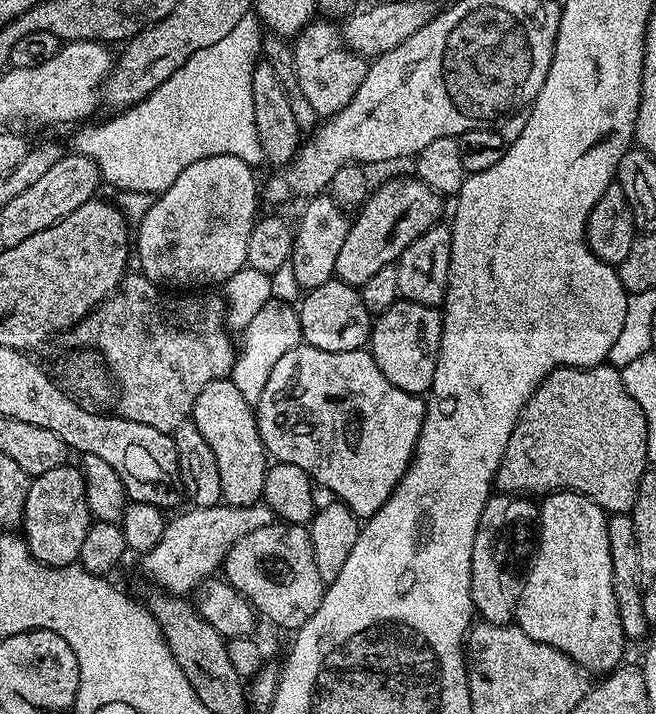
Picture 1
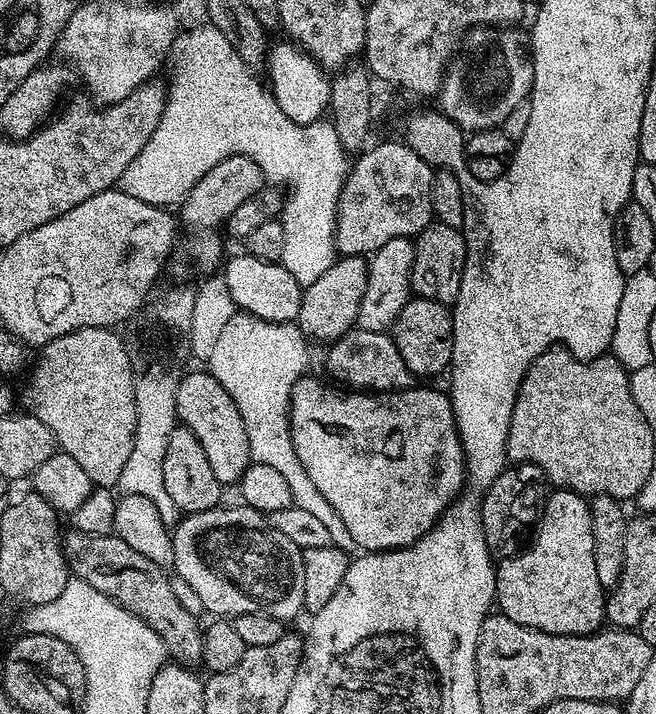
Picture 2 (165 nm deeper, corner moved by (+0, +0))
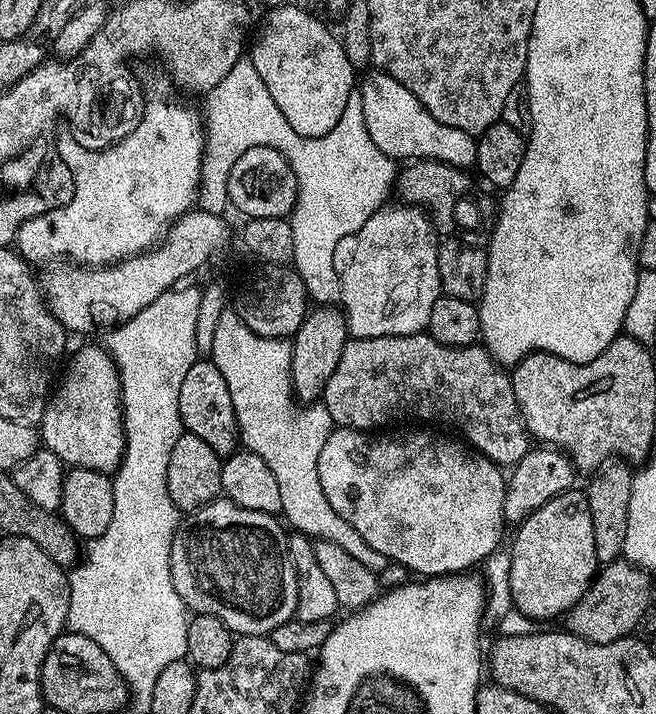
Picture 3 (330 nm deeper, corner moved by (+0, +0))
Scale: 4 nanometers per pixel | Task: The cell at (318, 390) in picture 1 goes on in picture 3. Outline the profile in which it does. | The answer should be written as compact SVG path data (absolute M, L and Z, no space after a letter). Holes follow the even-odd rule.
M333 427L322 450L318 454L318 482L322 482L322 494L326 494L326 502L334 506L358 534L366 542L366 546L374 546L378 554L382 554L393 565L401 564L404 568L409 568L412 572L420 572L421 577L431 578L433 576L446 576L449 574L462 574L467 570L472 570L475 566L483 565L484 561L501 547L500 539L504 536L506 521L504 518L504 485L506 483L505 473L501 465L494 463L490 458L486 458L480 452L473 450L467 443L459 439L447 440L444 436L431 436L428 432L408 432L405 436L380 436L384 434L369 435L367 431L359 428Z

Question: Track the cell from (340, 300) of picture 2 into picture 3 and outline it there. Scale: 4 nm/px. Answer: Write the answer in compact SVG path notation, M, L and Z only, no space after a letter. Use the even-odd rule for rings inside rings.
M316 306L307 313L301 323L301 328L290 340L292 345L292 357L290 358L292 395L301 405L307 406L323 397L326 382L330 382L330 374L334 374L334 366L338 366L338 358L342 358L342 350L349 339L344 314L339 307Z

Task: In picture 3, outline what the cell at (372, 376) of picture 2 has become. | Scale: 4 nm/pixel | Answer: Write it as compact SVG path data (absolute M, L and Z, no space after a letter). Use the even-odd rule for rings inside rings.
M427 334L349 339L342 358L338 358L338 366L334 366L334 374L330 374L330 382L326 382L322 403L333 425L341 428L380 430L383 424L392 424L395 420L433 420L436 424L457 428L475 451L501 466L516 464L530 447L528 430L514 398L512 377L479 343L467 344L465 348L446 346Z

